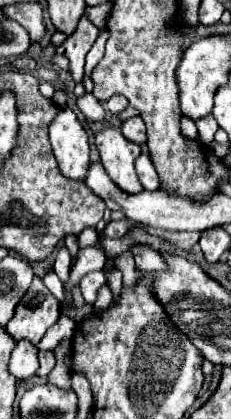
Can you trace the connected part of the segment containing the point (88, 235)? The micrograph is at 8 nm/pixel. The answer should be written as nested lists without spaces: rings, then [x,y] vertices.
[[[84,228],[80,234],[78,234],[78,244],[80,248],[86,248],[86,246],[92,246],[96,244],[98,236],[96,236],[96,230],[94,228]]]

